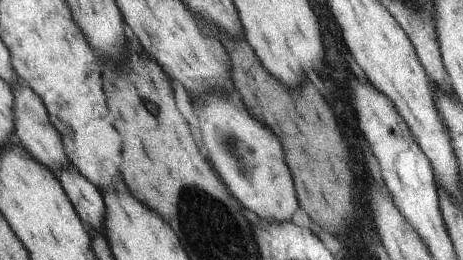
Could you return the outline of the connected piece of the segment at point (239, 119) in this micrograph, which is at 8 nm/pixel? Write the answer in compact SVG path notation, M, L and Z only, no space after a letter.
M236 91L203 94L191 101L191 105L199 119L199 149L212 163L232 196L264 220L291 220L299 205L279 137L250 114Z

